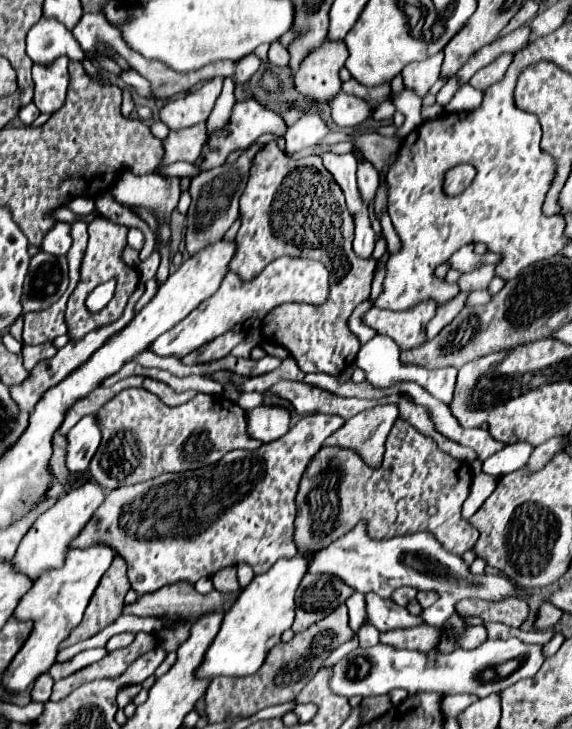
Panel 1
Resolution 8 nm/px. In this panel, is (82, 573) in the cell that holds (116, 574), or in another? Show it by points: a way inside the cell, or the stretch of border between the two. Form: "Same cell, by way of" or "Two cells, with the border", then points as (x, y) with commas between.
Two cells, with the border (75, 627), (82, 623), (95, 589), (98, 587), (103, 575), (107, 572), (107, 569), (111, 566), (112, 560), (118, 554)

